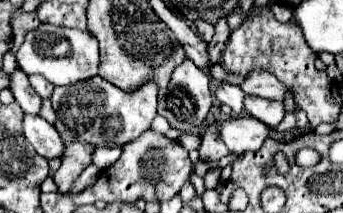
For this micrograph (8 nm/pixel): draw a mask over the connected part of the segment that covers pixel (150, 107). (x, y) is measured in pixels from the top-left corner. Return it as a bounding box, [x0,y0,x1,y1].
[51,77,157,147]

